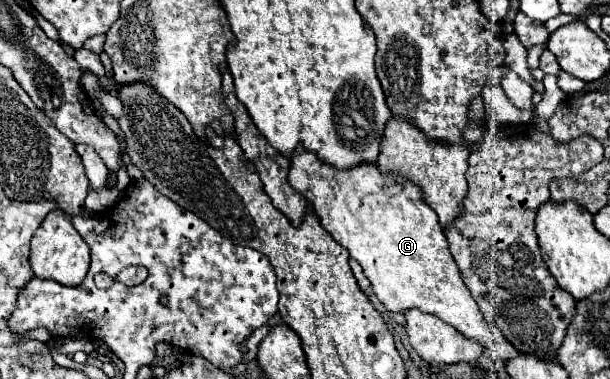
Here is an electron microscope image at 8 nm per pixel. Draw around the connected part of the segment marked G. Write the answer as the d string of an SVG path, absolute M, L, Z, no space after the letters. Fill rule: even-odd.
M297 146L291 156L289 184L311 202L321 226L361 264L375 296L389 312L417 308L435 314L503 362L521 354L501 336L499 328L481 316L481 308L477 308L469 288L465 288L449 252L449 242L445 242L437 214L425 204L419 186L399 176L381 176L373 164L335 170L313 152L303 150L303 146Z

